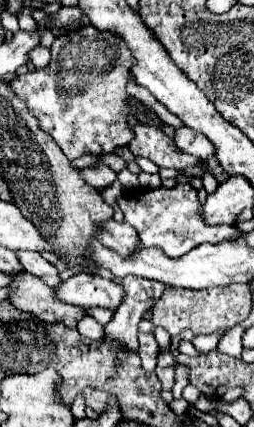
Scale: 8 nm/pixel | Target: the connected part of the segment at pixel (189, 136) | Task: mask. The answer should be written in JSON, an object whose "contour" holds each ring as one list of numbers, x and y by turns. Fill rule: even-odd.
{"contour":[[177,127,173,141,177,143,177,147,183,153,189,153,189,155,195,155,195,157,201,157,201,159,207,159,209,155,213,155,211,141,205,141,205,137,201,133,193,131,193,129]]}

